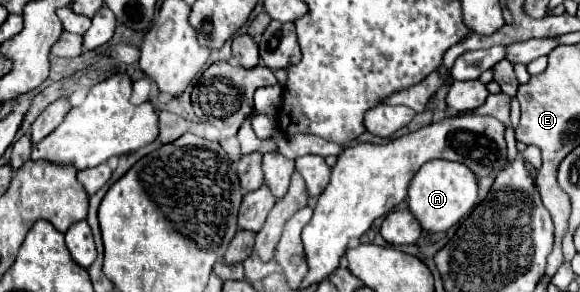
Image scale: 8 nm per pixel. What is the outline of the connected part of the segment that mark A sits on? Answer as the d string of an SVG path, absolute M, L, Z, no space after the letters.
M445 159L429 161L415 173L415 177L409 183L407 203L411 213L415 213L415 217L419 219L425 231L433 233L447 231L473 209L475 201L477 201L477 177L463 163L445 161Z

